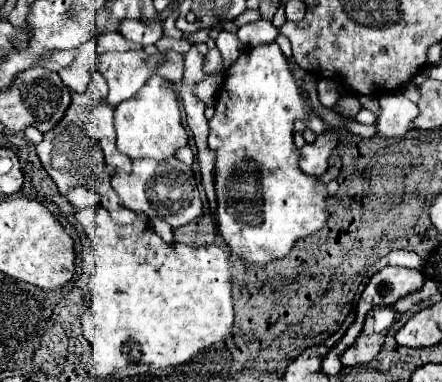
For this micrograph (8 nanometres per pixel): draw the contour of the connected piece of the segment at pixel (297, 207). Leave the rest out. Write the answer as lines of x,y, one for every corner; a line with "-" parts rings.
276,42
248,48
228,70
224,90
216,104
216,114
210,120
208,146
216,152
216,194
218,194
218,232
230,252
250,266
266,266
270,260
284,258
296,240
318,232
328,218
326,186
320,186
316,176
308,176
298,168
298,148
294,146
294,120
304,118
308,128
324,134
326,124
316,114
306,114
304,98
288,70
286,58

